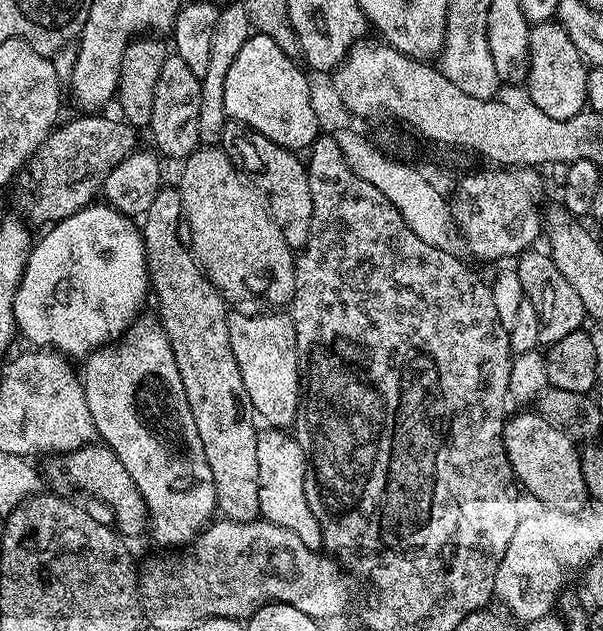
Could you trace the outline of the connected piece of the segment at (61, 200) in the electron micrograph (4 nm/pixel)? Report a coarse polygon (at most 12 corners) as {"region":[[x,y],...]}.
{"region":[[104,115],[57,124],[26,166],[33,226],[101,196],[138,149]]}

